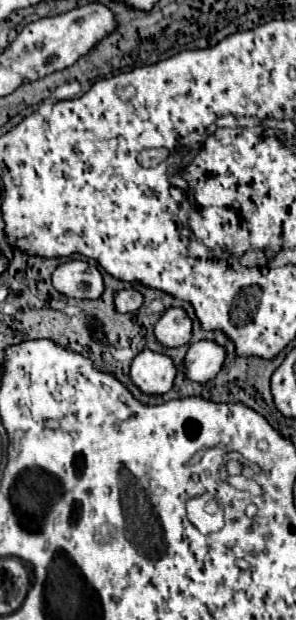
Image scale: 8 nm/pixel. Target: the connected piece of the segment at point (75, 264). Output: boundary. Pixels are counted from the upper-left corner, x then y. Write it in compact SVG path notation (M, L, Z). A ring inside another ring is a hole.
M71 260L53 272L53 288L67 298L95 300L103 294L103 278L93 262Z

